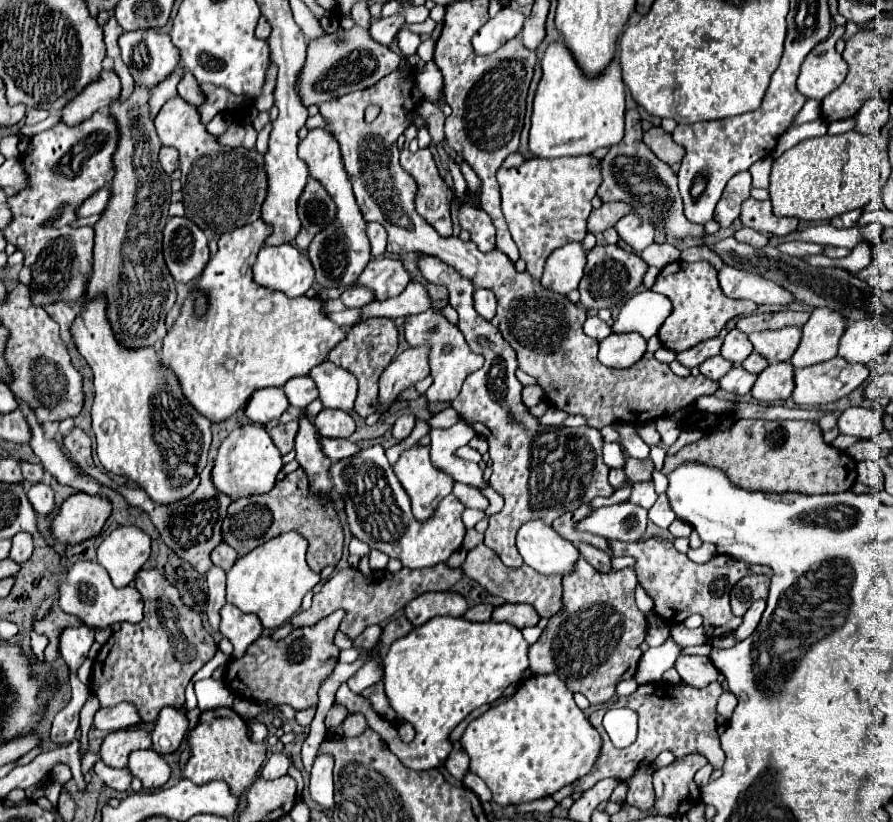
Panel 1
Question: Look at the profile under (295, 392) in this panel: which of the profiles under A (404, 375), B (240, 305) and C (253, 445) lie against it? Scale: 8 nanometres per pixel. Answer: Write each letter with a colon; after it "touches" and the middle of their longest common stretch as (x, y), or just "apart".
A: apart
B: touches (293, 377)
C: apart

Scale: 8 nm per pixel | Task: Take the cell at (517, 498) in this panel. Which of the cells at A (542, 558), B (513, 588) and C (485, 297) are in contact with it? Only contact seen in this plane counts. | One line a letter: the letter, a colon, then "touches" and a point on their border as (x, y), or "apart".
A: touches (519, 529)
B: touches (500, 558)
C: touches (475, 309)

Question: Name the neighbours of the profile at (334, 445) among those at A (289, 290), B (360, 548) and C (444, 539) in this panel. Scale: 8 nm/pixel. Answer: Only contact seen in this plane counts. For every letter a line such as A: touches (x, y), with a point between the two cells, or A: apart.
A: apart
B: apart
C: touches (348, 458)

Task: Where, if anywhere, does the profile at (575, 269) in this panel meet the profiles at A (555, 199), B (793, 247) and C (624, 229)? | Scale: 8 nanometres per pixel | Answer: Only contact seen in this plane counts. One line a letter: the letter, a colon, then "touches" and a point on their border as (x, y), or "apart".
A: touches (553, 251)
B: apart
C: apart

